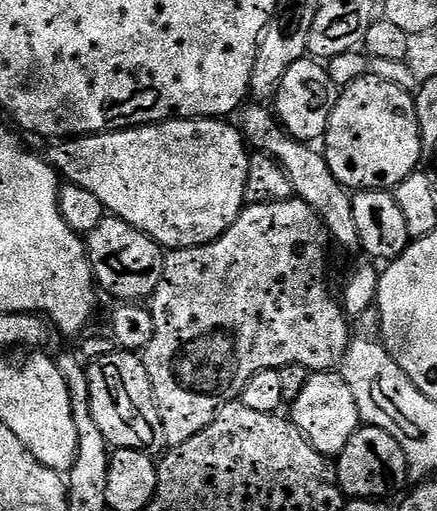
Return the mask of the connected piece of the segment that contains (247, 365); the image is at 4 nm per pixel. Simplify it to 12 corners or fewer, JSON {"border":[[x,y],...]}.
{"border":[[247,205],[166,254],[142,350],[174,447],[257,371],[342,366],[327,228]]}

